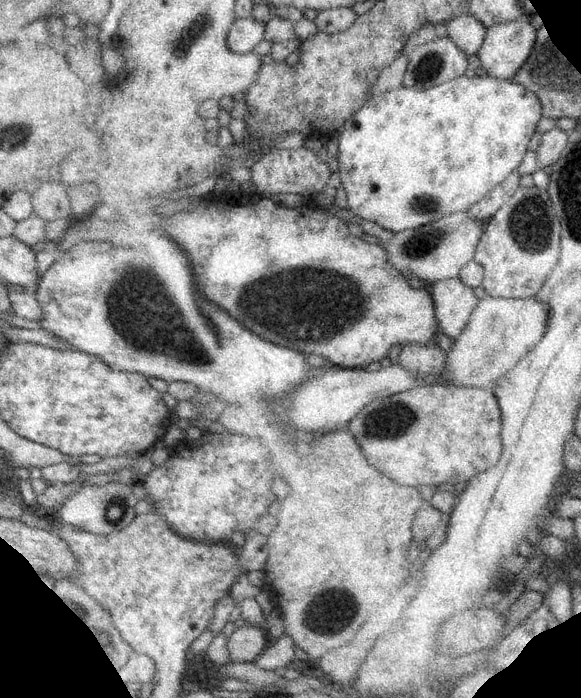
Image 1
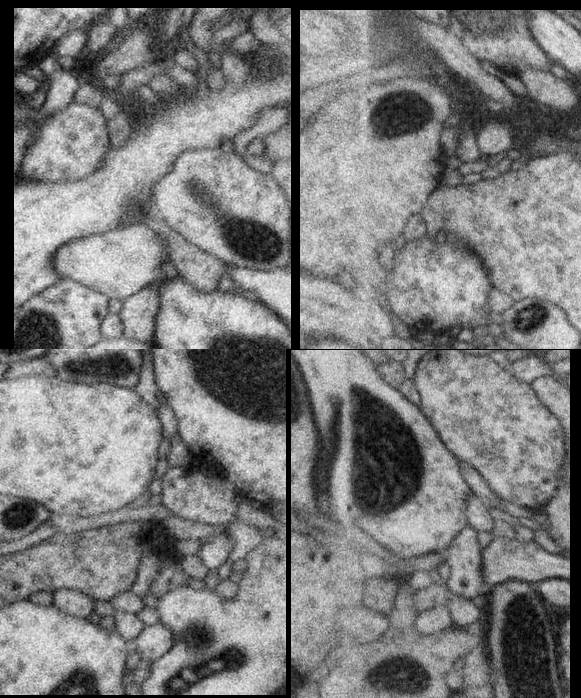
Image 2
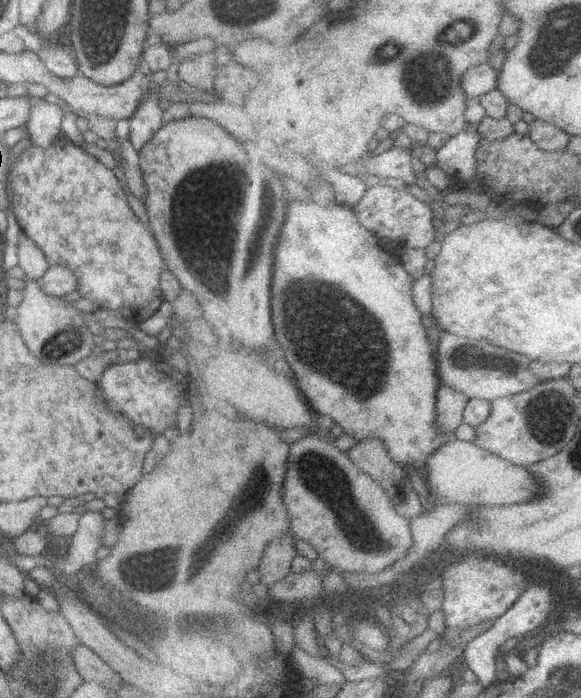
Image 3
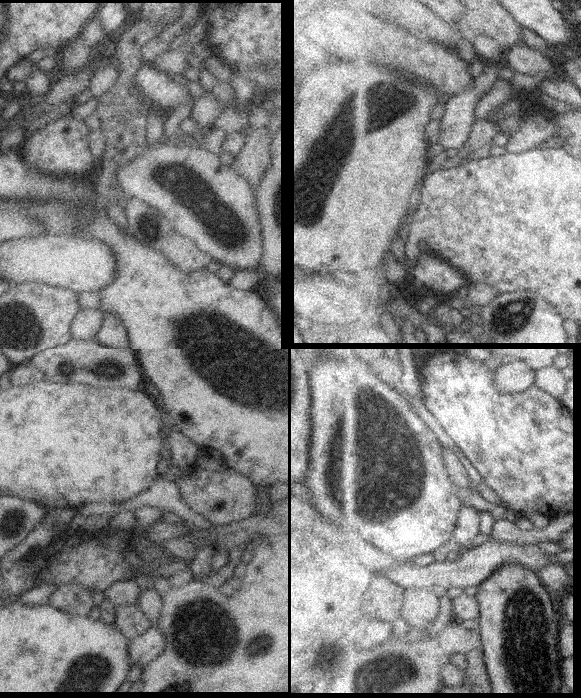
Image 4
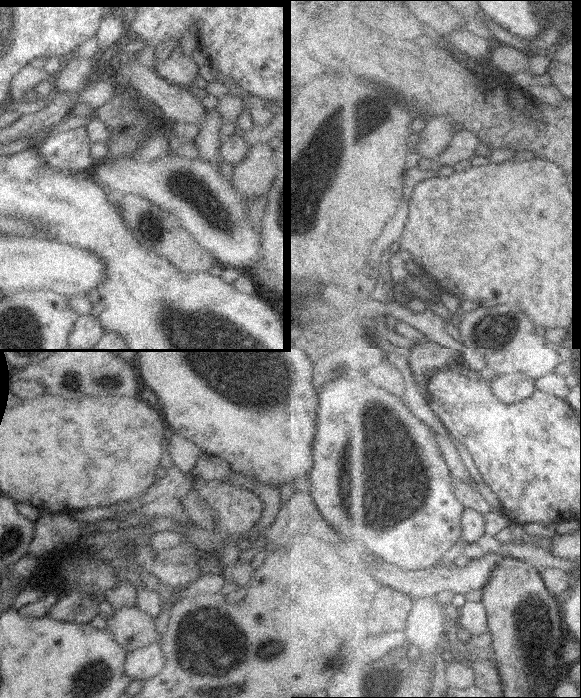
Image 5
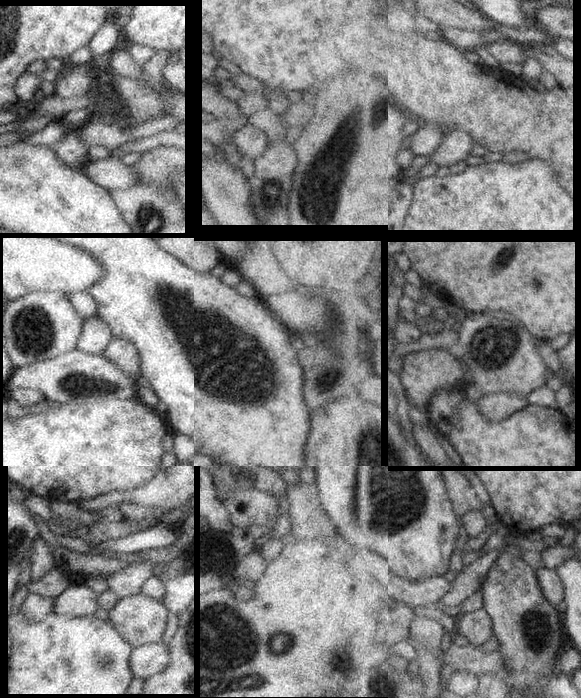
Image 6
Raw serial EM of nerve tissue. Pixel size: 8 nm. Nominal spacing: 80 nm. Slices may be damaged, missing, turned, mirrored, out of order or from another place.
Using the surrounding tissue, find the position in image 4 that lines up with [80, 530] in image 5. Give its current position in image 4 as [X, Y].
[77, 521]

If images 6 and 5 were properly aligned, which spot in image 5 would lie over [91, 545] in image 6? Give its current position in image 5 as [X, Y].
[84, 552]

